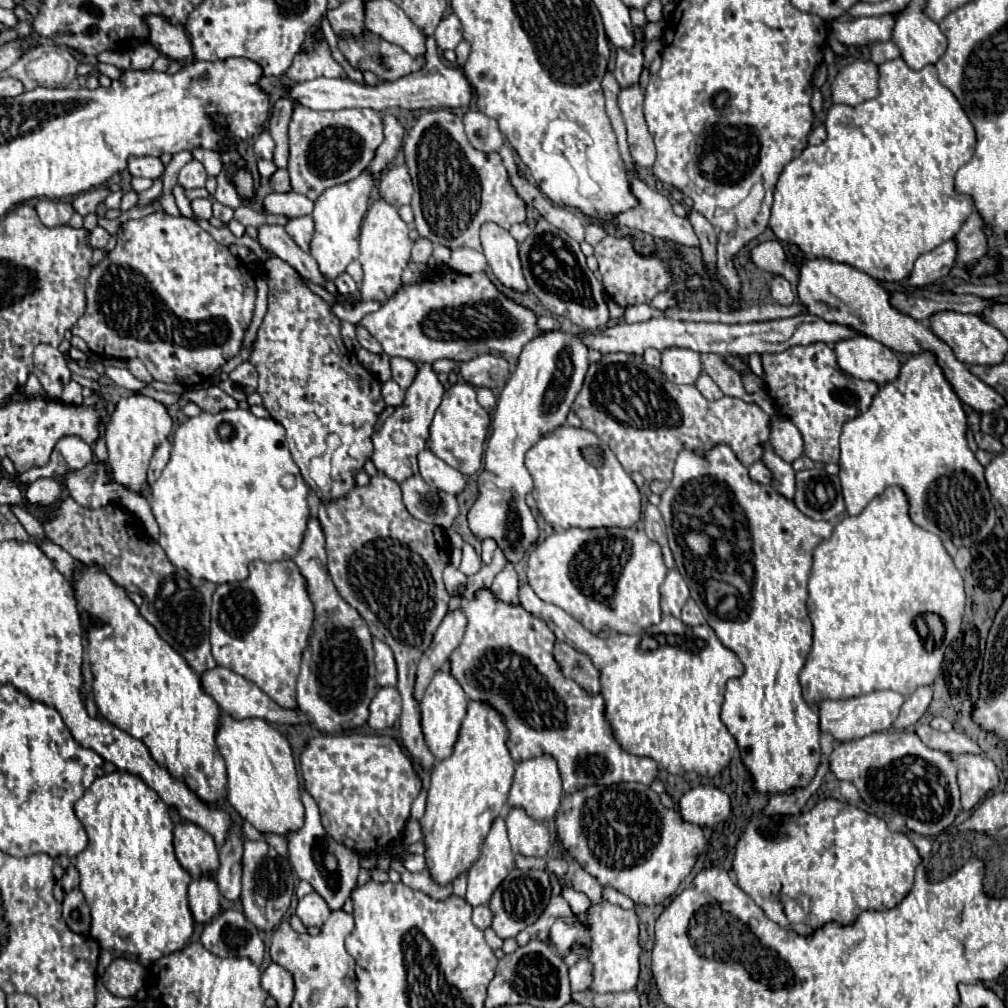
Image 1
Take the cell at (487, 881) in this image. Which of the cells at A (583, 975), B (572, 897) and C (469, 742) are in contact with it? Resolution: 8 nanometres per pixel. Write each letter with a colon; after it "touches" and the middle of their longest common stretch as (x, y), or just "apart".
A: apart
B: apart
C: touches (482, 843)

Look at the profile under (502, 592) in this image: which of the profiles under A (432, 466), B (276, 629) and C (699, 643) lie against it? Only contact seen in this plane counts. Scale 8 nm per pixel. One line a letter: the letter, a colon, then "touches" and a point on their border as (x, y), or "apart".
A: apart
B: apart
C: touches (518, 594)

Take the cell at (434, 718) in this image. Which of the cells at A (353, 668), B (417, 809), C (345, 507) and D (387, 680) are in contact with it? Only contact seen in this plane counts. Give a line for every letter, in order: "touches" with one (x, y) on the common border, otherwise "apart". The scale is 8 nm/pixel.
A: apart
B: apart
C: touches (423, 736)
D: apart

